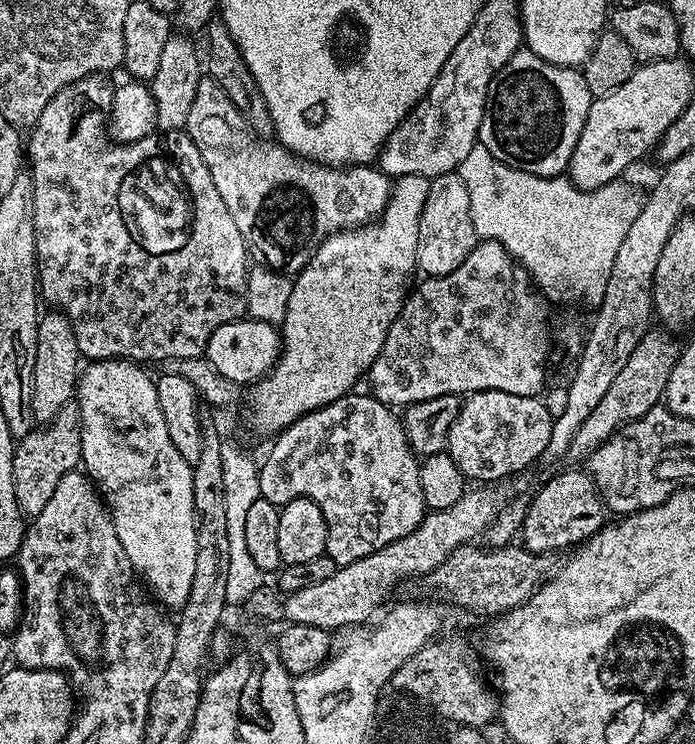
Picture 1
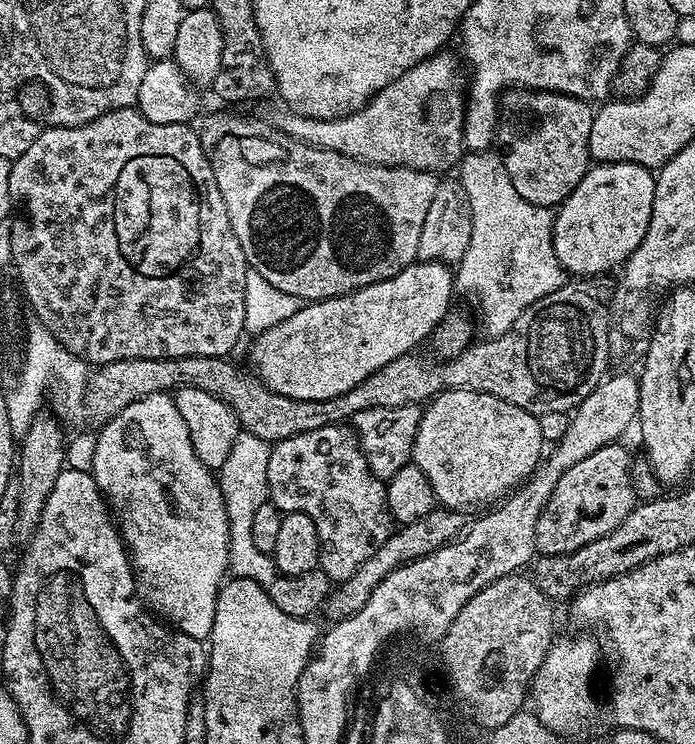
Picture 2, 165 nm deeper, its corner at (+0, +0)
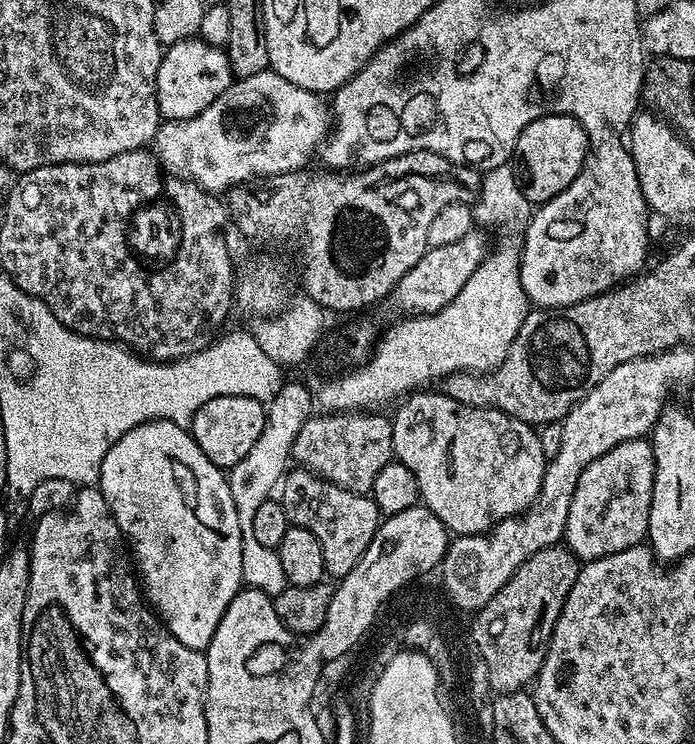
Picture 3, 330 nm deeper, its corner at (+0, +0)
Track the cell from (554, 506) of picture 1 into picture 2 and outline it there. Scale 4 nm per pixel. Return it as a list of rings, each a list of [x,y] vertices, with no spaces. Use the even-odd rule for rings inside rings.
[[[617,442],[594,450],[594,454],[582,458],[582,462],[574,462],[574,466],[558,478],[558,486],[554,486],[538,518],[536,550],[540,556],[570,554],[586,546],[586,542],[610,534],[636,507],[638,497],[632,483],[634,456],[622,445]]]

